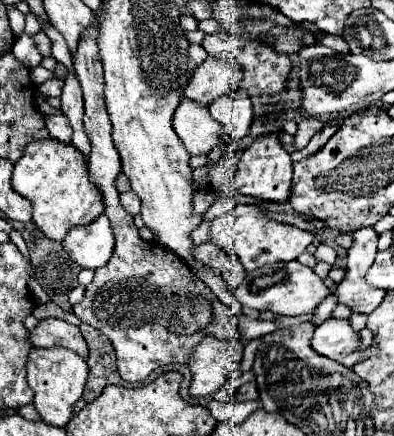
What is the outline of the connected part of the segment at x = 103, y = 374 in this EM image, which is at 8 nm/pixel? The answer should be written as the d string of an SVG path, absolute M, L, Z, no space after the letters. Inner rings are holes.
M81 324L79 328L81 328L81 334L89 346L89 358L87 358L87 364L89 364L89 378L87 380L89 382L87 382L83 398L87 402L91 402L109 384L121 384L121 386L129 384L117 372L115 350L113 350L111 340L107 340L99 330L91 328L89 324Z

